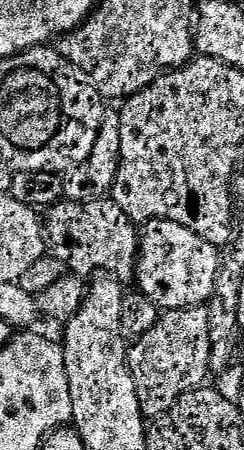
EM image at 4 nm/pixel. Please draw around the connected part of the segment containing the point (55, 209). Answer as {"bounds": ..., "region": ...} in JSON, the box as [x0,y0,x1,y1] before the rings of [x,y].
{"bounds":[45,197,141,282],"region":[[[112,197],[89,202],[64,200],[48,207],[45,212],[45,230],[50,253],[52,250],[74,275],[89,278],[89,275],[103,270],[123,282],[134,281],[141,234],[138,225]]]}

